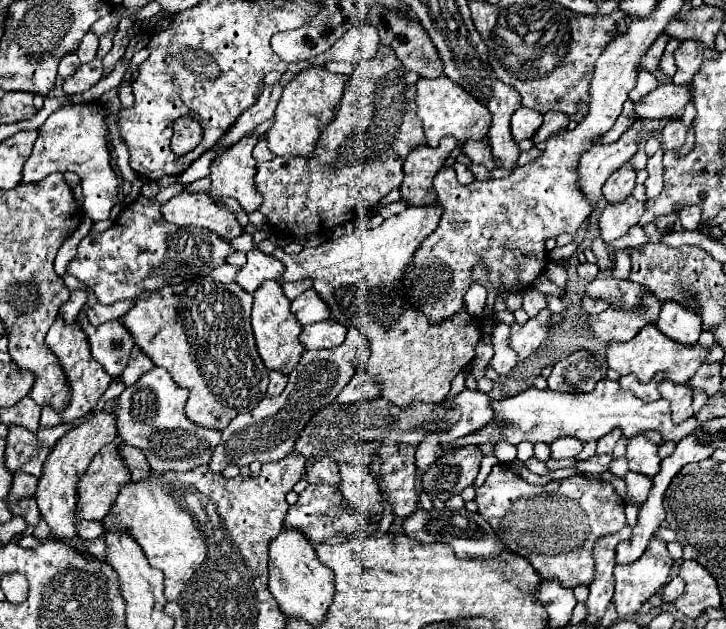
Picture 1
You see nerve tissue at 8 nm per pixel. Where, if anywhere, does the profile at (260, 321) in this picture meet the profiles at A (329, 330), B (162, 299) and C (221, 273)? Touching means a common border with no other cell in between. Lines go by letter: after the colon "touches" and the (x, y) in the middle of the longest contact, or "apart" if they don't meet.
A: touches (300, 340)
B: touches (254, 337)
C: apart

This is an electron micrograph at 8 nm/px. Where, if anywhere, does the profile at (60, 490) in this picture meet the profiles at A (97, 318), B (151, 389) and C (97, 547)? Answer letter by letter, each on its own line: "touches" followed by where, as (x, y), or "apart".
A: apart
B: touches (115, 421)
C: touches (85, 546)

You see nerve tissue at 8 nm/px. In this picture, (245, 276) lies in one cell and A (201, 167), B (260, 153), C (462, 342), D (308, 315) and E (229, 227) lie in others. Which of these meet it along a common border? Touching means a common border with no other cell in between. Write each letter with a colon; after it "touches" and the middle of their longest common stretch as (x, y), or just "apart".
A: apart
B: apart
C: touches (282, 264)
D: apart
E: apart

